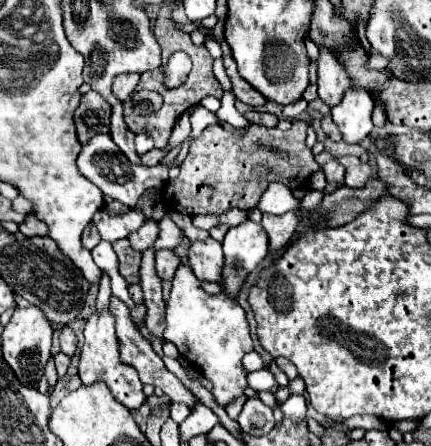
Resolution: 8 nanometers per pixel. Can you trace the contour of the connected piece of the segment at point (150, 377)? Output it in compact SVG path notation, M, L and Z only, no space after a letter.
M111 297L111 311L113 311L115 319L117 319L117 339L121 341L121 349L125 351L125 353L123 353L125 363L129 363L129 365L133 365L133 367L137 369L139 379L141 379L145 385L161 387L163 393L169 395L173 403L185 403L185 405L193 407L193 403L195 403L195 395L193 395L187 387L183 387L183 383L181 383L171 371L167 371L163 359L153 351L151 343L149 343L149 341L139 333L139 329L135 327L135 323L133 323L133 319L131 319L131 313L129 313L129 309L125 307L125 303L119 301L117 297Z

